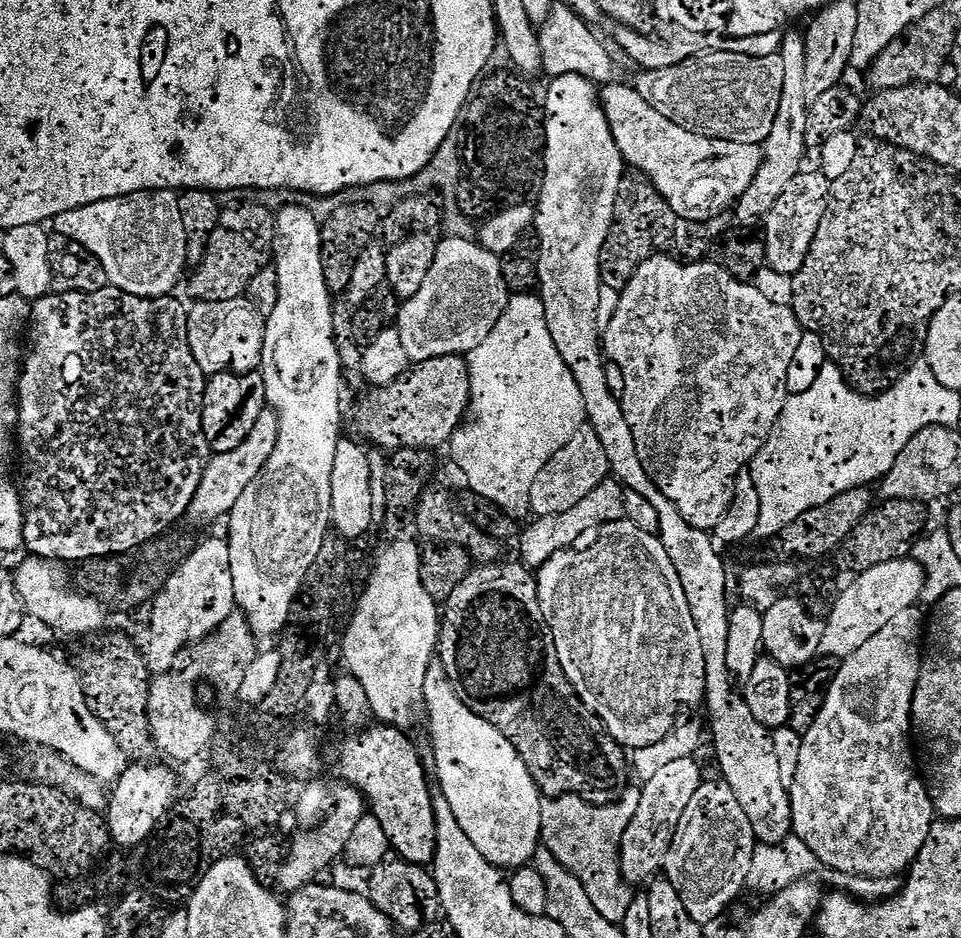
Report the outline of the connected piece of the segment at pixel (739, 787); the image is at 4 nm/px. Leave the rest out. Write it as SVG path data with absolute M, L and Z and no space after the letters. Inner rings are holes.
M730 688L726 689L721 696L709 695L706 700L707 708L712 715L712 744L716 747L716 760L720 763L719 775L730 784L730 789L738 798L738 805L741 806L741 813L747 827L752 829L753 837L761 845L783 845L789 839L792 830L792 807L788 801L789 785L786 783L786 772L780 769L780 756L772 745L769 730L754 720L754 715L750 714L750 708L744 699L739 698L737 693L735 696Z

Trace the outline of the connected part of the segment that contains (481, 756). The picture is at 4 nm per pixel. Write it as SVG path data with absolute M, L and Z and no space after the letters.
M455 692L451 696L436 696L432 704L436 704L436 712L428 713L427 723L430 728L432 726L432 752L436 755L436 776L440 779L440 792L444 795L457 826L461 828L457 829L475 851L477 848L481 852L479 855L485 861L489 860L489 865L497 864L500 868L522 867L535 854L536 844L538 848L540 840L541 789L519 754L512 751L499 736L489 731L483 720L477 720L476 715L460 703Z

